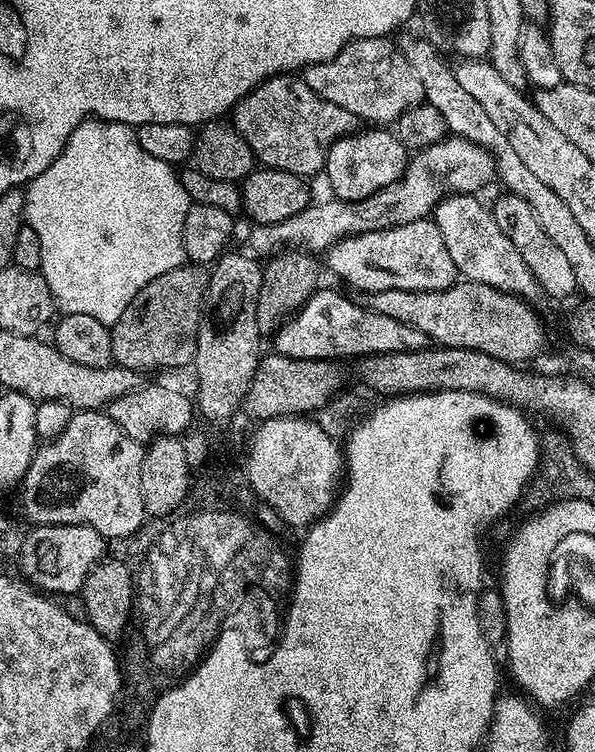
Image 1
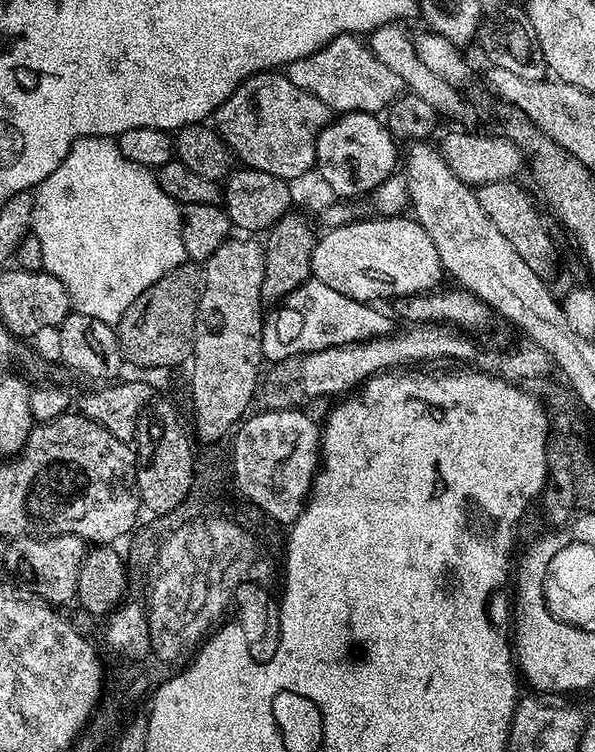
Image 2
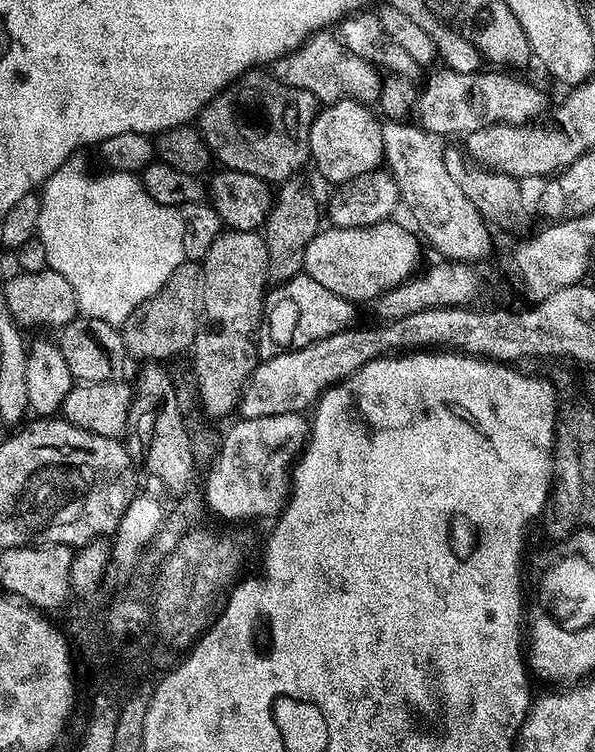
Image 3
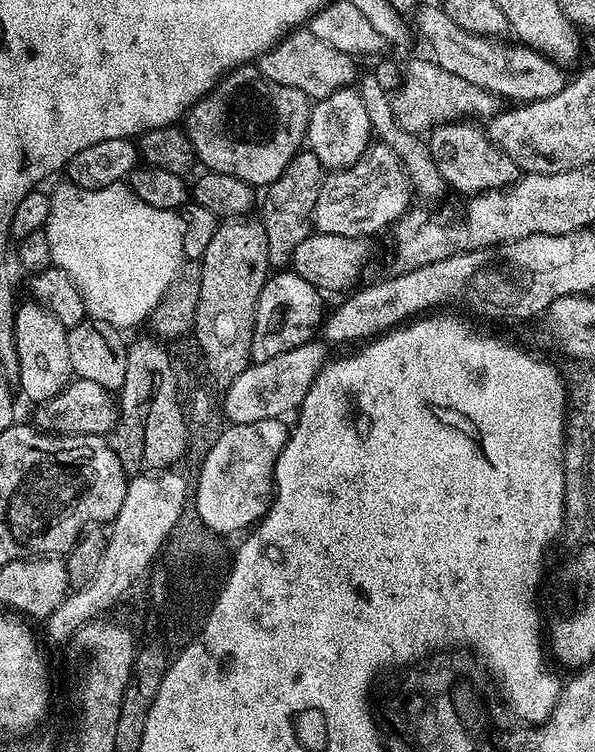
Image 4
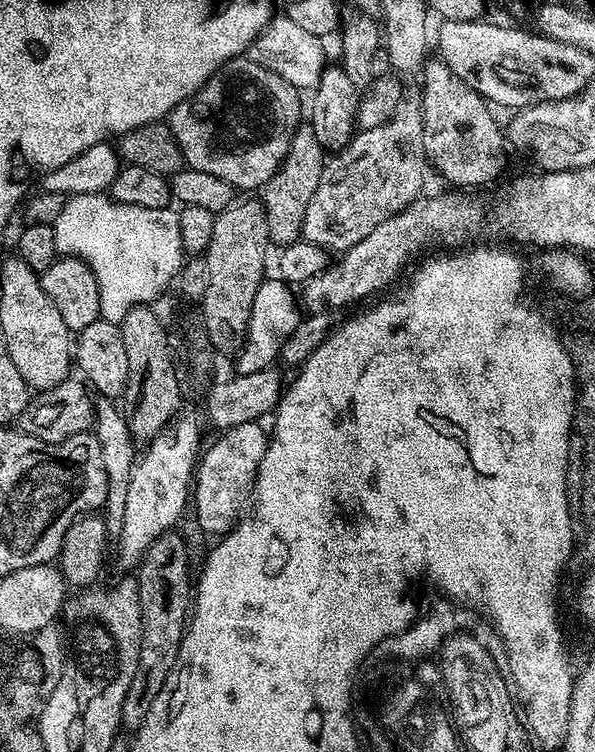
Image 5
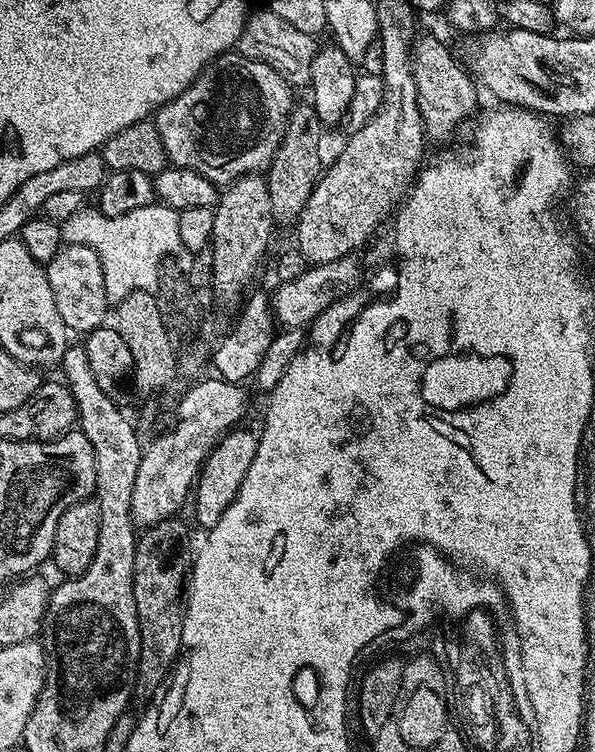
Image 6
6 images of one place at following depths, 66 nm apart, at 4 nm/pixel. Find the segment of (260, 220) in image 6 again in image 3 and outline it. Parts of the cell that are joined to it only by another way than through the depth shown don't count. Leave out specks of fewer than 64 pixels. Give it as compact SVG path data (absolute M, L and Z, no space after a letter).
M221 231L210 246L202 266L207 271L204 315L197 330L197 359L200 377L196 382L198 404L205 416L228 416L237 411L240 393L248 375L256 369L256 338L264 316L264 297L268 279L266 242L259 231Z

